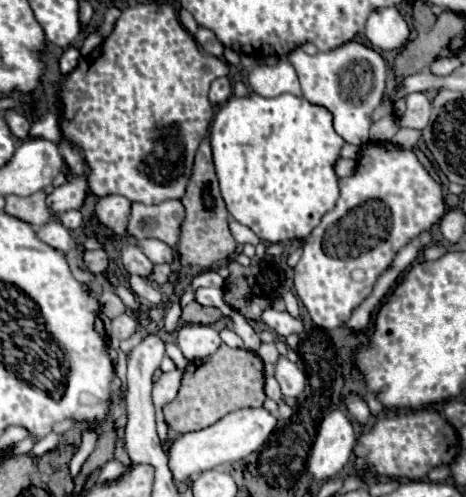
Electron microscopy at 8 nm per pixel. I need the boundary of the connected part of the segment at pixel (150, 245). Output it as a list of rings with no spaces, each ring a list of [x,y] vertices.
[[[140,240],[140,248],[154,264],[172,264],[176,256],[174,250],[160,240]]]

